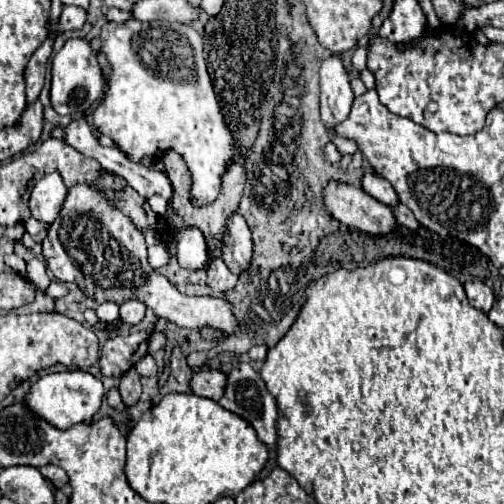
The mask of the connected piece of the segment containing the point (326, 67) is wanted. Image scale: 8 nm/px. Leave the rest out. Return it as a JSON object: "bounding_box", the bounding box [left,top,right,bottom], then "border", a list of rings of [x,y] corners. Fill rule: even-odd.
{"bounding_box":[321,55,353,131],"border":[[[331,55],[321,65],[321,121],[331,131],[351,113],[353,91],[339,55]]]}

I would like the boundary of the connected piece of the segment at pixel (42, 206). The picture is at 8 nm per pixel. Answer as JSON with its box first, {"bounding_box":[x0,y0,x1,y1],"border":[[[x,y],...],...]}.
{"bounding_box":[29,171,67,225],"border":[[[59,171],[45,175],[41,181],[37,181],[37,185],[31,191],[31,199],[29,199],[31,215],[37,217],[41,223],[51,225],[59,217],[65,195],[67,195],[67,187]]]}

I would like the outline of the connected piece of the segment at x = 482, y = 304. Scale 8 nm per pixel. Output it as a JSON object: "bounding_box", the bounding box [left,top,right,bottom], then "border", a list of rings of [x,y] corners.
{"bounding_box":[463,279,495,313],"border":[[[479,279],[467,281],[463,287],[465,287],[465,293],[467,293],[467,299],[469,299],[471,307],[487,313],[491,309],[491,305],[495,303],[493,291],[483,281],[479,281]]]}

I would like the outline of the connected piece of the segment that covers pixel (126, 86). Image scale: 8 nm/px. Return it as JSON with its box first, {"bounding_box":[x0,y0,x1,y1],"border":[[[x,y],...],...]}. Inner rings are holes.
{"bounding_box":[93,19,243,207],"border":[[[129,19],[125,23],[105,23],[101,29],[103,51],[111,63],[111,79],[109,91],[103,97],[103,103],[93,113],[93,125],[101,135],[107,135],[115,141],[115,145],[133,161],[141,163],[143,157],[161,159],[167,151],[175,151],[183,157],[189,175],[191,175],[191,205],[205,207],[211,205],[219,193],[223,175],[229,171],[233,163],[243,155],[243,149],[237,145],[235,135],[229,131],[225,117],[221,113],[219,101],[213,91],[211,77],[207,73],[205,57],[203,57],[203,39],[191,25],[181,23],[143,23],[137,19]]]}

